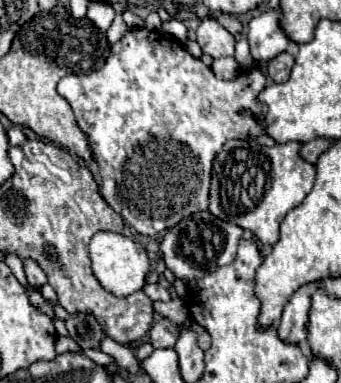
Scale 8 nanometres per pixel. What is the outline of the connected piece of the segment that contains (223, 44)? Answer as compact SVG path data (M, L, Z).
M204 19L200 23L200 27L196 29L196 41L202 53L210 55L212 59L234 55L236 39L224 27L220 27L214 19Z

